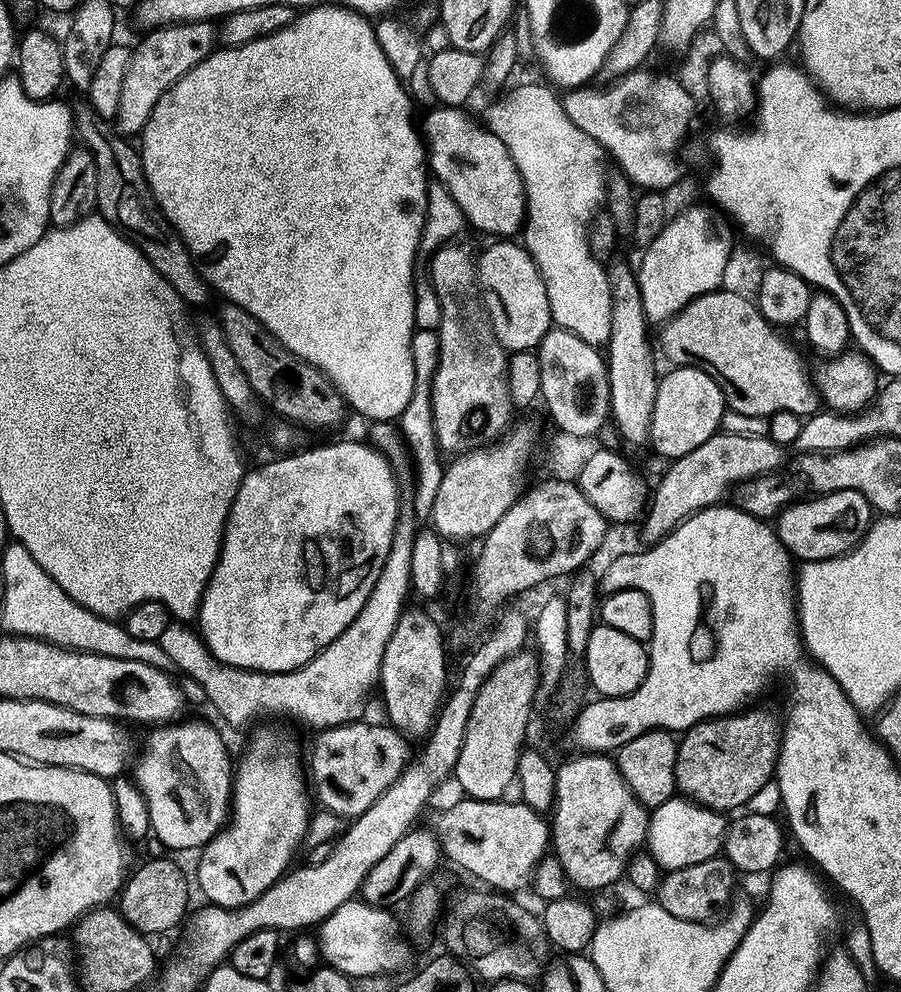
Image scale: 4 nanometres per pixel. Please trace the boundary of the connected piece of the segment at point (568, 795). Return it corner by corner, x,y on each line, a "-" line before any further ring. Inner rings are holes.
576,754
573,760
557,767
556,791
550,809
550,844
555,859
561,864
567,883
580,888
604,888
625,875
628,860
645,843
649,809
634,798
630,786
616,768
616,761
608,754

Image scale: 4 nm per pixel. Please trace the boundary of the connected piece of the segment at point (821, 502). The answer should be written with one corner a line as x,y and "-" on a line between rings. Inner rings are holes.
838,490
811,497
813,500
797,499
774,517
774,531
782,546
797,561
829,560
852,551
874,520
874,510
858,490

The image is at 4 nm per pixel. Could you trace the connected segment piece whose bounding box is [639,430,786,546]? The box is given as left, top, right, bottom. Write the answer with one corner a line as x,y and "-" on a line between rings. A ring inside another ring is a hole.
726,431
714,433
702,446
697,446
695,450
690,450
690,454
682,454
682,458
671,461
667,465
664,477
656,484
656,493
651,493
646,504
646,515
643,517
644,524
639,525
640,538
644,546
656,543
672,532
677,525
681,524
687,516
700,511
701,508
713,507
725,499
724,495
731,493
741,480
754,480
758,476
766,476
777,471
776,468
784,460
785,445
775,444
772,439
766,436
755,436
754,434
730,434

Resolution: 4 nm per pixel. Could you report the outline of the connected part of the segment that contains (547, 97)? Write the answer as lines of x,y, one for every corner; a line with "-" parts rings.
522,84
516,87
505,99
488,105
480,114
480,121
510,151
523,180
528,215
522,229
522,243
543,276
553,323
578,334
587,344
602,346
612,333
612,281
605,263
592,253
588,231
607,197
606,176
605,173
602,174
604,151
596,139
590,138
584,130
574,126
574,122
566,114
561,97
558,94
556,96
549,85
546,86

